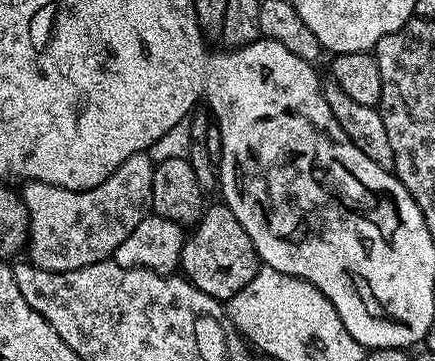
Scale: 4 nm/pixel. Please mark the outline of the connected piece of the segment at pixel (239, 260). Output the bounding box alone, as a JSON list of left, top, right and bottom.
[179,205,259,301]

